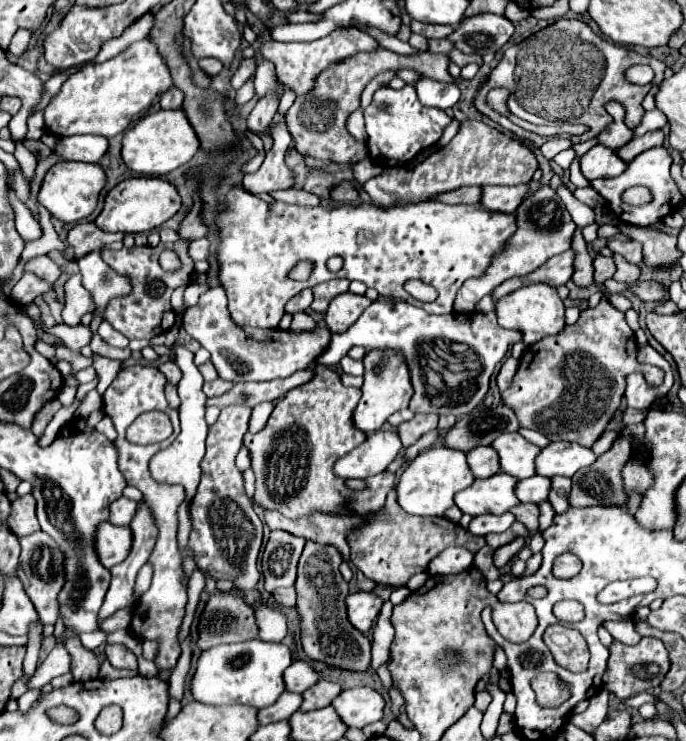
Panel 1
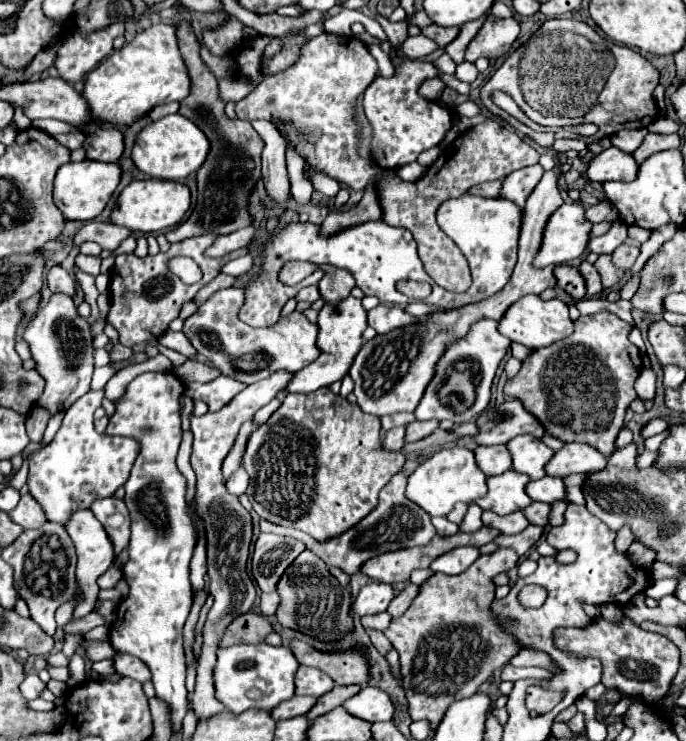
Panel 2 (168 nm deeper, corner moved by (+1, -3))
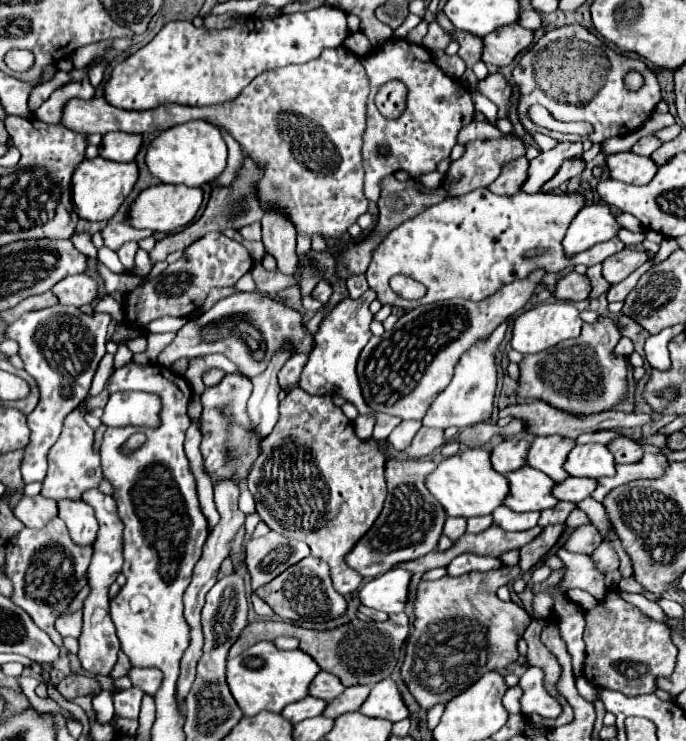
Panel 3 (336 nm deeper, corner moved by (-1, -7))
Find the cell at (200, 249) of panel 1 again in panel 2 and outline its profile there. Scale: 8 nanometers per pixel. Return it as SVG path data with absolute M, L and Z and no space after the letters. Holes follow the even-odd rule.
M246 227L246 229L240 229L240 231L236 231L236 233L230 233L230 235L226 235L226 237L218 237L218 239L204 251L204 255L206 255L206 257L224 257L224 255L228 255L228 253L232 253L232 251L236 251L236 249L248 245L252 233L254 233L254 229L252 229L252 227Z

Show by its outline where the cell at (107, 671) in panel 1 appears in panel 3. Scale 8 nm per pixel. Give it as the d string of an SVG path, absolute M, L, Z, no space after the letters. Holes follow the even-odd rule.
M120 651L120 655L118 655L118 663L116 663L116 667L114 667L114 671L112 671L112 679L118 679L118 677L126 677L128 675L128 671L130 671L130 661L128 661L128 657Z

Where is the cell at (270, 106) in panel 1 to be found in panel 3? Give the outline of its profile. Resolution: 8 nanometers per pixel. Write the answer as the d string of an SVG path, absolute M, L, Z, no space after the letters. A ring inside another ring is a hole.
M266 211L262 217L262 243L264 253L272 255L278 263L278 271L294 275L298 271L296 257L296 231L292 223L280 211Z

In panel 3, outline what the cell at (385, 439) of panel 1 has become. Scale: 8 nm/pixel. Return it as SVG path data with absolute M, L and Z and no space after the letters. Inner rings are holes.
M402 421L402 423L390 433L388 443L390 443L396 451L404 451L404 449L412 443L412 439L414 439L414 435L418 433L420 427L422 427L420 421Z

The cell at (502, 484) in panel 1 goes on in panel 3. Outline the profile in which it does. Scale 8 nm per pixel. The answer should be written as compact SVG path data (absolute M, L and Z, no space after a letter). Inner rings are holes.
M522 467L514 473L508 473L510 479L510 495L506 497L504 505L512 511L544 511L558 503L558 499L552 495L554 481L534 469L534 467Z

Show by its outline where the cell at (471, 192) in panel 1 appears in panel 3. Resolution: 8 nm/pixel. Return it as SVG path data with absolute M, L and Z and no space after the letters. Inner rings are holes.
M514 159L514 163L506 163L502 169L502 175L494 183L490 183L490 191L496 195L514 195L522 189L522 183L526 181L526 171L528 171L528 159Z

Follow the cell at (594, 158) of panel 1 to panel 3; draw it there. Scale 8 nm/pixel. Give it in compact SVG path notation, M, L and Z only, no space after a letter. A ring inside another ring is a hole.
M632 151L608 155L606 165L610 169L610 177L630 183L630 185L646 185L654 179L658 165L652 163L650 157L634 155Z

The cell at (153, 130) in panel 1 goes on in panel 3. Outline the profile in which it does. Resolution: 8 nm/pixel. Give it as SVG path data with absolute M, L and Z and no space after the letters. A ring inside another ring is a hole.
M188 121L162 131L146 151L146 163L154 177L162 183L200 187L222 175L226 169L228 147L220 135L220 129L206 121Z

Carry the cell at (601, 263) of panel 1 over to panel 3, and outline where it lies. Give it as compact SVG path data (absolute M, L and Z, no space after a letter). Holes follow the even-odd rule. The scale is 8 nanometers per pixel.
M570 271L556 283L554 297L558 301L586 301L590 295L590 279L586 275L578 275L576 271Z

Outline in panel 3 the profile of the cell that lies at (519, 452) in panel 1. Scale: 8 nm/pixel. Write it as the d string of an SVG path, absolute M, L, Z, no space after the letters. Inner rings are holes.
M552 435L552 437L536 437L532 441L532 447L528 451L528 465L534 469L544 471L546 475L550 475L556 483L562 483L564 479L568 479L570 475L564 469L566 463L566 455L570 453L570 449L576 443L572 439L560 437L560 435Z

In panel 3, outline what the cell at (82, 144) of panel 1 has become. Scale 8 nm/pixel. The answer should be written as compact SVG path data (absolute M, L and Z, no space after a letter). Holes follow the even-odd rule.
M106 133L102 139L100 155L112 161L134 161L142 145L142 135L132 133Z

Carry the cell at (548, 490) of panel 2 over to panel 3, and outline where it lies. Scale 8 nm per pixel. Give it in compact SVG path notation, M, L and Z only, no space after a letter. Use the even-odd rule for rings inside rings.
M570 477L570 479L566 479L566 481L562 481L562 483L558 483L554 487L554 495L560 501L580 503L582 499L590 497L596 487L598 487L596 479L590 479L590 477Z

